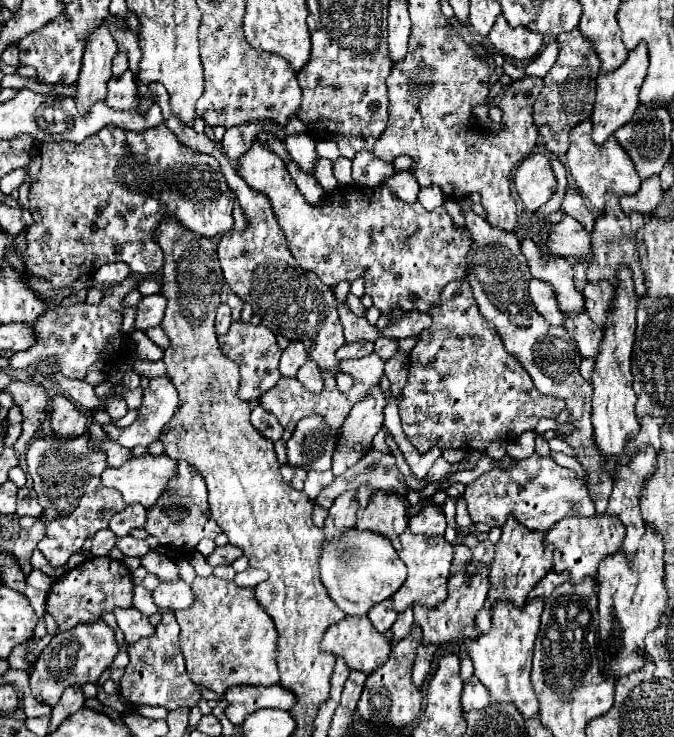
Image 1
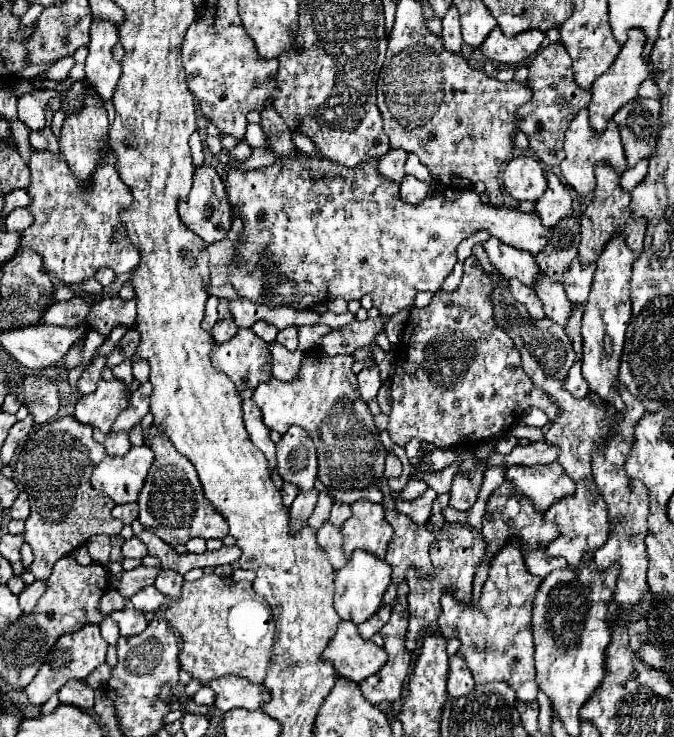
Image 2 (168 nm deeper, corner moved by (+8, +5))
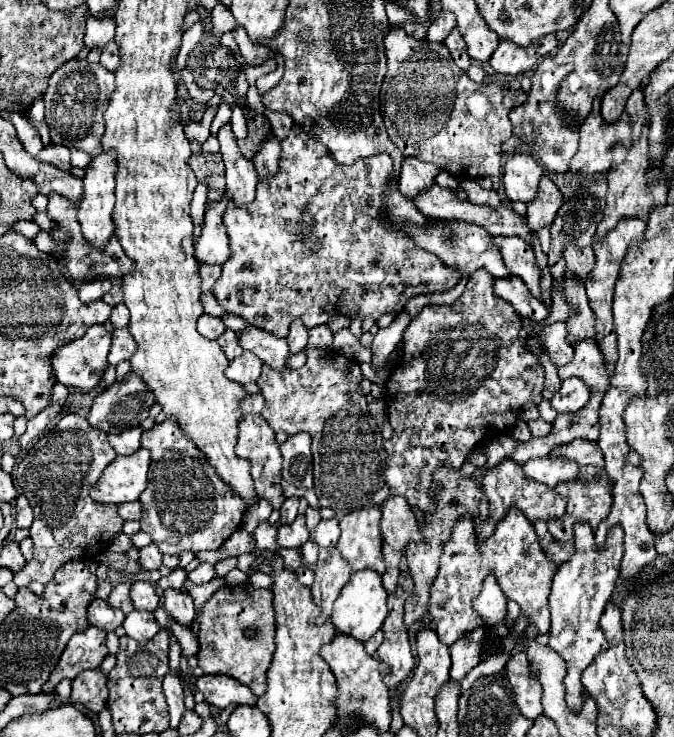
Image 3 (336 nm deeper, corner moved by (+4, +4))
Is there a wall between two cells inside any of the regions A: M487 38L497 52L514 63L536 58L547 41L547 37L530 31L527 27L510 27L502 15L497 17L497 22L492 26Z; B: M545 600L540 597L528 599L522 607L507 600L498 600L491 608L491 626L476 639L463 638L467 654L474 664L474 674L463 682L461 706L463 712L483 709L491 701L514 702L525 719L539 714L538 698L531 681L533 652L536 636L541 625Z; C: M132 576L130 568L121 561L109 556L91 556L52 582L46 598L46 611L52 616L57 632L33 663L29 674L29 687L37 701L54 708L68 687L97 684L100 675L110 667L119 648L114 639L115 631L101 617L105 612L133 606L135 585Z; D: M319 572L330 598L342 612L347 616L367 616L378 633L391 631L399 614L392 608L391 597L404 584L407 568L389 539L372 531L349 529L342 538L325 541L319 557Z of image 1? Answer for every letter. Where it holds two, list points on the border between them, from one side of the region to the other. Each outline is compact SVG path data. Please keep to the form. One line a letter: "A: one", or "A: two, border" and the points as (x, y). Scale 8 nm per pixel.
A: one
B: two, border (473, 675), (483, 684), (492, 698)
C: two, border (100, 619), (94, 622), (81, 623), (71, 629), (57, 632)
D: two, border (390, 599), (380, 601), (367, 615)

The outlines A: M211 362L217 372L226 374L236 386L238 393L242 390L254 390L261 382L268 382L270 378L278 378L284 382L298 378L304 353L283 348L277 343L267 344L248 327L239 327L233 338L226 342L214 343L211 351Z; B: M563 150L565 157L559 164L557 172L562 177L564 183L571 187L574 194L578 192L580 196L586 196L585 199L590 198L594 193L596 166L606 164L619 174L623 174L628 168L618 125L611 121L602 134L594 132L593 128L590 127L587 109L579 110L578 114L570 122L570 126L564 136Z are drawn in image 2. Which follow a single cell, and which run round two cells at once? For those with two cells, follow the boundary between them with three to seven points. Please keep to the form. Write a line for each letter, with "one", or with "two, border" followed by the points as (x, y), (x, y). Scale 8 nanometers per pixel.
A: two, border (270, 344), (268, 347), (270, 352), (270, 373), (273, 376)
B: one

